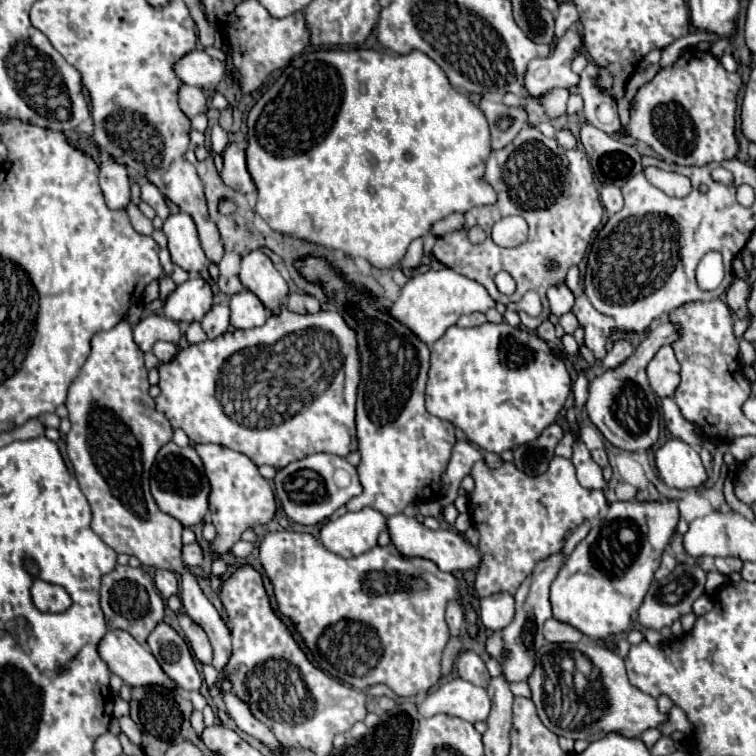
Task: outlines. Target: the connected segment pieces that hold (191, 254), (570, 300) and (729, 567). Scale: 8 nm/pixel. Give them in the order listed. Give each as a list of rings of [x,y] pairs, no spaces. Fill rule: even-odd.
[[[188,213],[170,215],[162,231],[168,237],[168,251],[172,261],[188,273],[200,273],[208,259],[200,247],[196,225]]]
[[[558,285],[548,289],[548,303],[550,303],[550,313],[556,317],[562,317],[564,313],[568,313],[574,305],[574,295],[572,291],[568,291],[566,285]]]
[[[716,557],[716,569],[722,575],[736,573],[736,571],[740,571],[740,567],[742,567],[742,561],[736,559],[736,557]]]

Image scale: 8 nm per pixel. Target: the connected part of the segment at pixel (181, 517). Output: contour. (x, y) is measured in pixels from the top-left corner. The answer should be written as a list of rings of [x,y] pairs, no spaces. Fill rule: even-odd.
[[[166,443],[152,465],[150,471],[150,493],[160,507],[160,511],[172,515],[176,521],[180,521],[184,527],[194,527],[200,525],[208,513],[208,481],[204,475],[202,461],[194,447],[178,447],[176,443]]]

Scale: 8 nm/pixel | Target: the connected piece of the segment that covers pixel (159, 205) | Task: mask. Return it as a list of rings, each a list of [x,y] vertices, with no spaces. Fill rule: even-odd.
[[[144,179],[140,181],[140,199],[142,199],[144,203],[148,203],[148,205],[156,211],[156,215],[158,215],[160,219],[166,219],[166,217],[170,215],[164,195],[162,195],[162,193],[158,191],[158,187],[152,185],[150,181],[144,181]]]

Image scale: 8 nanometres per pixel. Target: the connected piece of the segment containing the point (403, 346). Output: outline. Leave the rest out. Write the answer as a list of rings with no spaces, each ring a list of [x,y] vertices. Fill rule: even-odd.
[[[308,257],[304,261],[298,261],[296,267],[302,273],[302,277],[306,277],[308,281],[322,283],[326,295],[330,297],[328,305],[338,309],[338,313],[346,319],[346,323],[354,331],[358,331],[362,381],[358,387],[358,403],[356,403],[356,437],[358,437],[358,451],[362,459],[356,469],[364,491],[346,505],[348,511],[360,511],[364,507],[372,507],[388,517],[388,515],[402,513],[410,503],[440,499],[442,473],[446,471],[446,465],[450,461],[450,451],[456,443],[456,437],[454,437],[452,423],[428,415],[424,407],[424,387],[426,387],[428,365],[430,365],[428,347],[410,329],[406,329],[402,323],[392,319],[386,311],[372,309],[370,297],[362,295],[362,291],[354,291],[346,281],[338,277],[338,273],[324,259]]]

